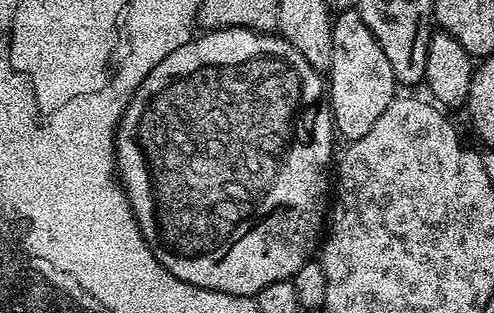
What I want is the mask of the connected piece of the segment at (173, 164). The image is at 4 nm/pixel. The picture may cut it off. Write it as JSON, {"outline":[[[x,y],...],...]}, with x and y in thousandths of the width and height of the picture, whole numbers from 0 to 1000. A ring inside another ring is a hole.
{"outline":[[[457,86],[445,99],[397,109],[374,144],[350,157],[350,169],[342,169],[342,182],[334,182],[334,195],[320,201],[298,236],[294,259],[281,265],[279,284],[269,297],[269,310],[257,326],[257,345],[241,390],[241,409],[233,415],[233,537],[237,565],[249,588],[249,610],[257,620],[265,674],[273,687],[281,738],[289,748],[289,767],[298,773],[298,786],[306,792],[306,805],[314,812],[318,834],[326,834],[326,847],[334,863],[350,872],[350,885],[374,898],[383,911],[399,911],[425,930],[445,930],[466,942],[506,942],[514,949],[522,942],[528,923],[536,923],[536,911],[553,911],[553,898],[595,895],[601,859],[609,859],[609,847],[617,847],[632,824],[630,799],[636,789],[640,799],[648,786],[650,754],[658,738],[658,690],[666,674],[666,559],[662,572],[662,530],[670,521],[670,466],[676,457],[682,457],[682,422],[678,390],[670,380],[670,335],[664,294],[658,288],[656,243],[638,227],[626,208],[626,195],[617,195],[617,182],[609,182],[609,169],[601,169],[601,157],[593,157],[593,144],[585,144],[563,109],[506,99],[494,86]]]}

